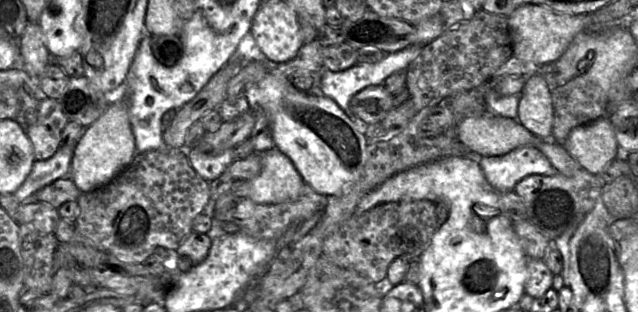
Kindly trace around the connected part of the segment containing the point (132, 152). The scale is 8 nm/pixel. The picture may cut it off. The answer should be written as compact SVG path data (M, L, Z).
M129 91L125 97L110 103L102 115L89 127L75 147L69 176L82 193L96 190L110 183L126 169L137 154L135 137L129 118Z

